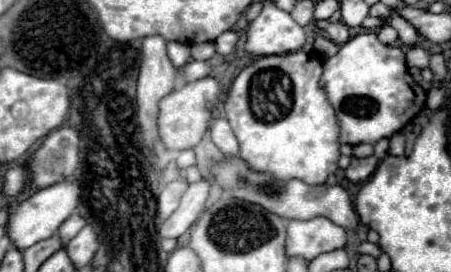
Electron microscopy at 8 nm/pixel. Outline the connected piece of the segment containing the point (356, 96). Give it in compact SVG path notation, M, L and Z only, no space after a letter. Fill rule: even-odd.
M360 33L346 41L340 51L324 61L320 87L336 109L340 123L340 143L376 143L398 133L426 105L420 87L408 73L404 51L378 41L376 33Z

